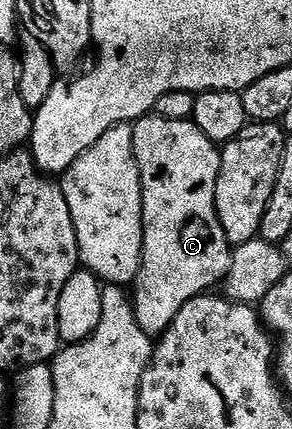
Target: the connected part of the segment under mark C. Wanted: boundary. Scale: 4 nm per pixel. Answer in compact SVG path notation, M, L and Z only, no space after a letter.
M152 113L135 120L133 126L133 153L143 186L143 251L139 275L133 282L133 306L139 328L158 337L189 300L210 292L214 283L224 282L233 247L225 237L225 229L221 229L215 208L215 186L221 169L220 148L216 143L205 137L191 119L166 119Z

